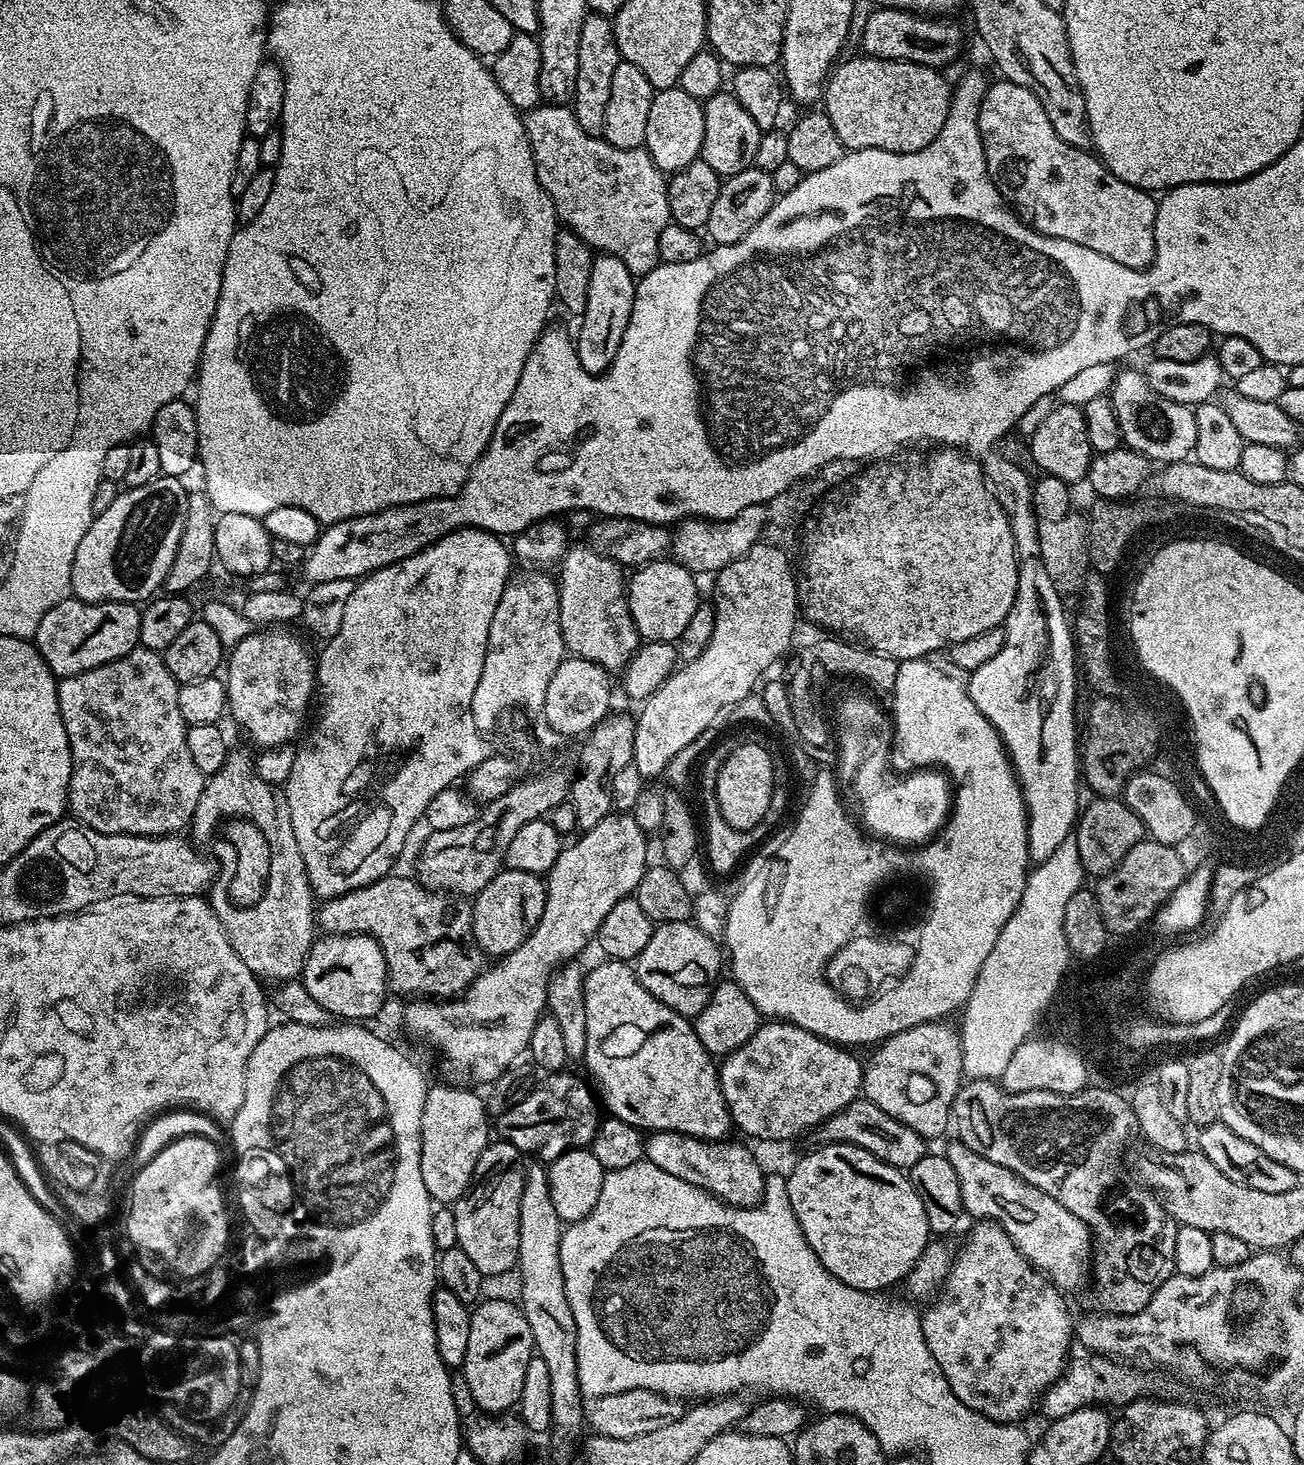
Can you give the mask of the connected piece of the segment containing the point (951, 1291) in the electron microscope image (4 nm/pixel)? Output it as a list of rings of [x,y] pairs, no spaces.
[[[981,1219],[973,1224],[972,1233],[965,1238],[960,1253],[956,1257],[954,1255],[951,1257],[942,1287],[938,1292],[940,1297],[928,1309],[923,1309],[924,1341],[934,1358],[934,1362],[938,1362],[950,1390],[954,1390],[954,1394],[965,1406],[975,1412],[981,1412],[983,1416],[987,1416],[989,1420],[995,1420],[998,1424],[1011,1424],[1020,1422],[1018,1420],[1022,1419],[1035,1404],[1037,1407],[1038,1401],[1044,1393],[1060,1380],[1069,1367],[1068,1351],[1071,1350],[1072,1344],[1074,1345],[1074,1321],[1072,1322],[1072,1316],[1068,1313],[1070,1304],[1065,1293],[1048,1276],[1040,1272],[1027,1256],[1020,1252],[1018,1246],[1000,1224],[990,1219]]]

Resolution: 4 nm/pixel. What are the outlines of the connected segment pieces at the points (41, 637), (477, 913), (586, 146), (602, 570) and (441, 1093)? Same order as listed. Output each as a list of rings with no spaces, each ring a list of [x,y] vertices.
[[[69,598],[58,602],[58,606],[42,618],[34,643],[53,676],[82,674],[136,649],[140,644],[140,613],[141,609],[132,602],[89,602]]]
[[[505,867],[484,889],[478,892],[471,901],[472,910],[472,939],[481,953],[489,952],[492,958],[506,956],[524,941],[538,926],[542,918],[542,910],[546,906],[548,893],[545,881],[535,872],[523,872]]]
[[[548,104],[527,109],[522,116],[522,125],[524,127],[524,132],[528,135],[530,146],[532,147],[532,157],[534,158],[534,166],[536,167],[536,177],[538,178],[538,182],[543,186],[544,193],[552,199],[552,205],[556,211],[557,221],[559,221],[567,231],[571,232],[581,244],[588,245],[589,248],[595,250],[597,253],[606,256],[613,256],[620,260],[622,266],[626,266],[626,270],[630,270],[630,274],[633,278],[645,276],[650,270],[654,270],[660,260],[658,238],[662,234],[662,230],[665,226],[670,223],[670,217],[668,214],[668,186],[665,173],[657,168],[647,151],[645,151],[644,148],[622,150],[621,148],[615,148],[603,138],[585,135],[578,126],[571,107],[559,104]]]
[[[586,546],[569,547],[565,552],[562,563],[559,565],[558,583],[560,586],[560,621],[564,627],[564,646],[569,653],[581,656],[602,665],[606,670],[612,668],[627,669],[628,664],[636,655],[637,648],[641,647],[642,637],[636,630],[636,624],[628,609],[626,595],[626,576],[623,576],[621,565],[615,564],[608,556],[599,556]]]
[[[440,1084],[437,1088],[429,1087],[424,1097],[422,1110],[422,1126],[420,1127],[420,1161],[422,1162],[422,1182],[426,1182],[426,1190],[432,1195],[437,1205],[455,1205],[460,1195],[473,1183],[480,1155],[489,1147],[488,1144],[488,1112],[484,1109],[484,1100],[468,1086],[449,1086]]]

